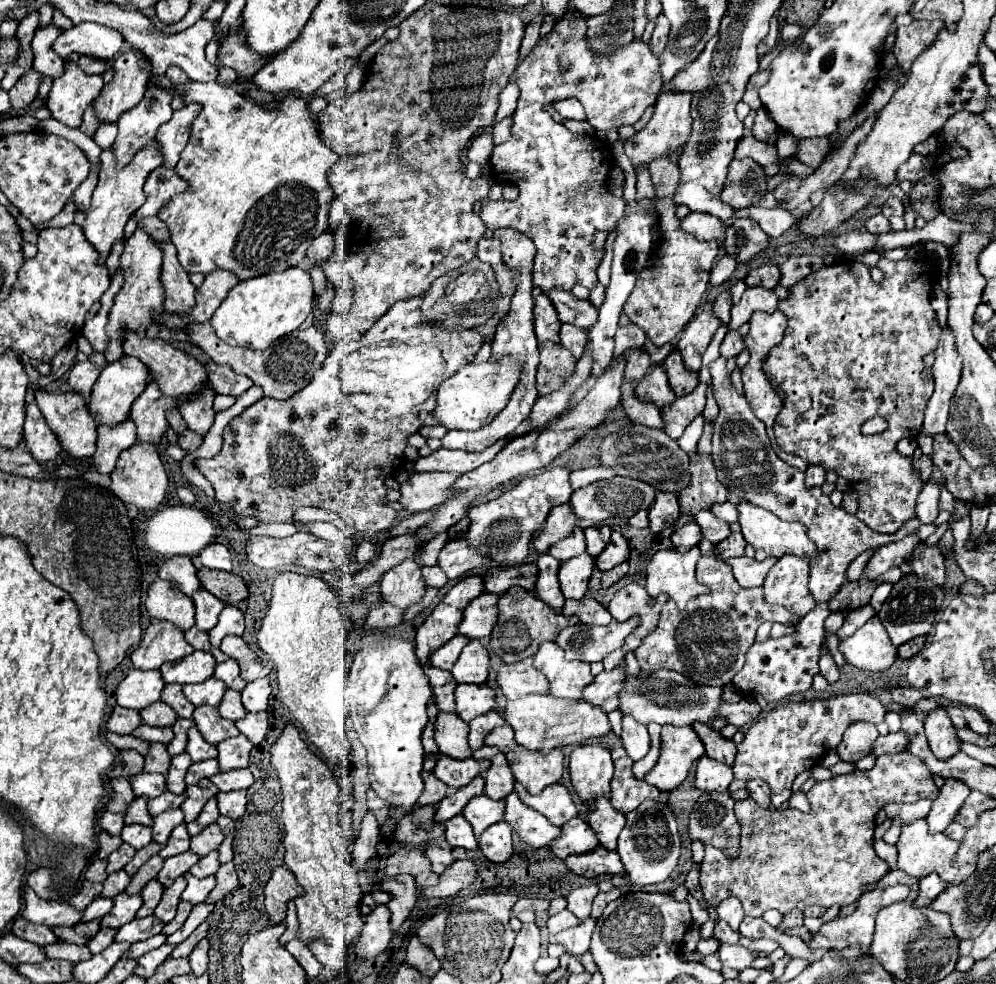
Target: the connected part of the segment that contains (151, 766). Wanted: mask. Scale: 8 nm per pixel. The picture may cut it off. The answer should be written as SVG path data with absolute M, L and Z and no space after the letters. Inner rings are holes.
M149 744L149 750L143 758L145 758L143 770L145 772L159 772L159 774L167 772L169 760L171 760L171 756L167 754L167 746L163 746L163 744Z

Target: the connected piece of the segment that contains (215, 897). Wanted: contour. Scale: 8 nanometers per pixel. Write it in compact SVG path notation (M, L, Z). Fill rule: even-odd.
M227 862L227 864L221 864L217 874L217 886L213 888L213 892L209 894L207 902L219 902L223 900L231 890L237 888L237 874L235 874L235 868L233 868L233 862Z

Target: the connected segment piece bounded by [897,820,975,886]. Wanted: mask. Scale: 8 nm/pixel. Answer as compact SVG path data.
M915 820L915 822L907 824L907 826L903 826L901 838L897 842L897 850L899 850L897 868L903 870L909 876L915 876L915 878L937 874L949 886L955 886L955 884L963 884L975 872L973 864L963 864L963 866L957 864L959 842L949 840L945 834L931 834L931 832L927 832L925 820Z

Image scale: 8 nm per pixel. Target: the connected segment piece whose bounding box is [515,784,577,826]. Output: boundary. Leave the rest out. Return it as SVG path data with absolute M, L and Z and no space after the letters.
M515 784L515 790L523 804L527 804L535 812L543 814L555 826L561 826L561 824L565 824L565 820L571 820L577 816L573 798L563 784L553 784L553 786L545 788L539 796L525 792L525 788L521 788L521 784Z

